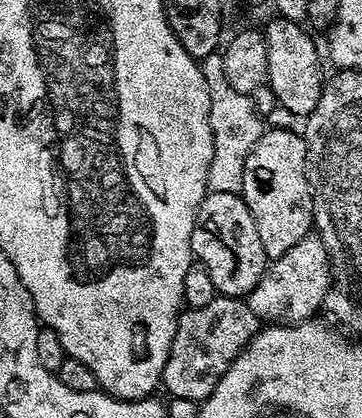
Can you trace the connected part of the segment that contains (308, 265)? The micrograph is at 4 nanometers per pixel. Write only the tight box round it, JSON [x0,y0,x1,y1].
[245,234,331,325]

